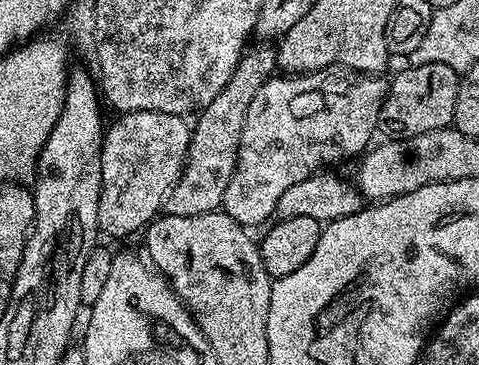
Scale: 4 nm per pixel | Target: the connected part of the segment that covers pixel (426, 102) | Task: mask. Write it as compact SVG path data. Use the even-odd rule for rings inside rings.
M422 63L404 67L396 78L391 78L380 112L379 132L388 133L384 135L392 139L403 139L449 128L454 122L459 86L460 73L446 63Z

